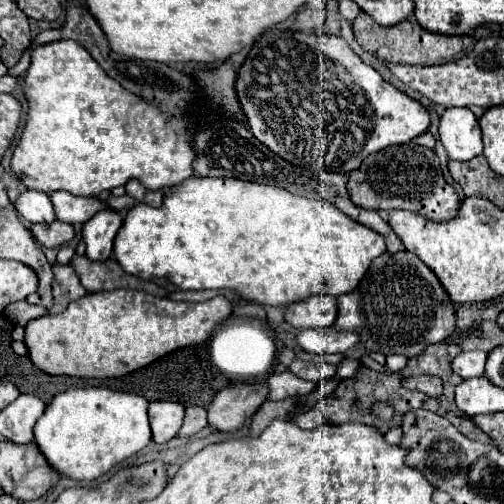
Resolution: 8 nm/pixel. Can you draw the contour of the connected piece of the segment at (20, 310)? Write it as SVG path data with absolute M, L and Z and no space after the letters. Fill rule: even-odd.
M18 301L18 303L8 305L4 313L6 313L12 321L16 321L20 327L26 327L28 321L46 315L48 309L44 309L44 307L36 307L36 305L30 305L30 303L26 303L26 301Z

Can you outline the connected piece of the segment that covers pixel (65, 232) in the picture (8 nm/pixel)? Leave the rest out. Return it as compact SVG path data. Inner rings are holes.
M54 221L54 223L38 223L30 227L32 235L36 237L36 241L44 247L60 247L64 243L68 243L74 237L74 227L62 221Z

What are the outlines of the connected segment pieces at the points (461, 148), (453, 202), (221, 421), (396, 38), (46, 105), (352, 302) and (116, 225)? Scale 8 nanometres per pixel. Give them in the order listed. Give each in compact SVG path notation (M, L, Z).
M446 109L440 117L438 133L450 159L470 161L482 155L480 125L470 109Z
M416 141L394 145L368 155L362 161L362 167L350 173L348 187L350 197L358 207L374 211L404 209L424 215L432 221L448 221L458 213L460 207L460 197L456 189L448 185L442 177L438 155L432 149L418 145Z
M266 383L226 385L208 407L208 425L218 431L236 431L268 397Z
M364 11L354 19L352 29L358 43L380 61L394 61L394 63L406 63L406 65L440 65L440 63L458 59L466 55L468 49L472 49L472 39L468 37L430 33L430 31L424 31L416 21L408 21L408 19L392 27L382 27L374 19L370 19L370 15L366 15Z
M54 41L54 43L46 43L46 45L36 45L32 47L30 51L30 67L26 69L24 73L24 95L28 99L28 115L26 115L26 125L24 125L24 131L22 131L22 137L18 141L18 145L14 147L14 155L12 155L12 171L22 177L22 183L26 185L26 189L36 189L36 191L44 191L44 193L54 193L58 189L64 189L72 195L86 195L86 197L96 197L100 195L102 191L110 191L114 187L120 187L120 185L126 185L126 181L132 177L132 179L138 179L146 189L164 189L164 187L174 187L178 183L182 183L184 179L192 177L194 175L194 169L192 169L192 161L194 161L194 147L190 143L190 121L184 119L184 117L178 117L178 119L172 119L172 121L166 121L160 113L160 107L156 105L150 105L146 101L140 101L136 95L130 95L118 81L110 79L104 69L90 57L90 53L78 45L76 41Z
M384 251L380 257L376 257L366 271L360 285L346 295L338 297L338 319L334 323L336 329L342 331L356 331L362 337L362 345L370 351L380 351L384 355L400 353L404 357L416 357L424 353L428 345L440 343L448 339L456 329L456 313L454 303L450 301L446 289L434 275L430 267L426 267L418 257L414 257L410 251Z
M114 209L98 211L92 219L82 225L82 239L86 243L86 257L94 261L108 259L112 255L112 245L118 229L122 227L122 217Z

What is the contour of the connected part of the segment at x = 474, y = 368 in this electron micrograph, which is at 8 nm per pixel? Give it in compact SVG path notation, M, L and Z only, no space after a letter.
M462 351L452 359L452 369L464 379L480 377L484 375L486 357L488 357L486 351Z

